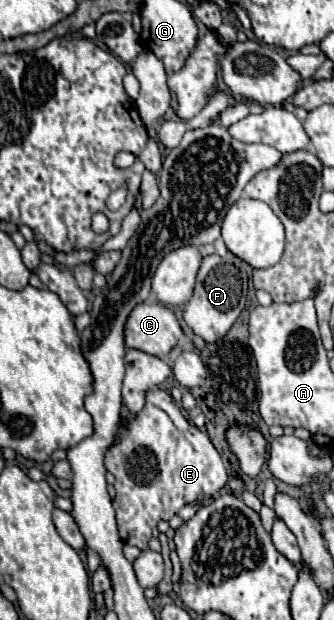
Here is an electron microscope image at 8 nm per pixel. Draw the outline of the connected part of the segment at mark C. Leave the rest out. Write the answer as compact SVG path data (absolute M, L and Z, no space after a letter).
M137 304L125 322L125 346L163 360L181 336L175 314L163 304Z

